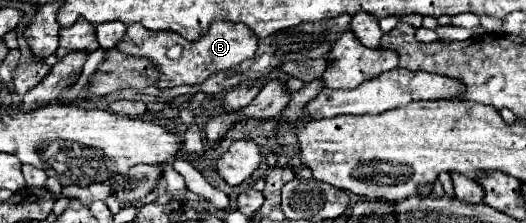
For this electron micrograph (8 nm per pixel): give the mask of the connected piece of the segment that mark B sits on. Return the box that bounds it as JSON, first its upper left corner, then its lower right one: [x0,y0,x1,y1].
[116,20,258,88]

